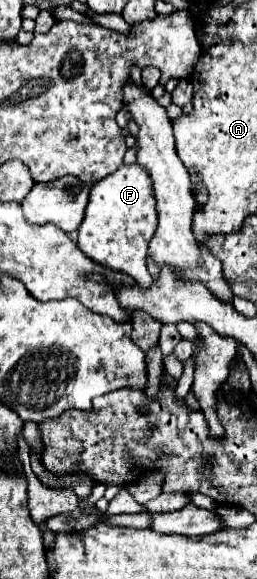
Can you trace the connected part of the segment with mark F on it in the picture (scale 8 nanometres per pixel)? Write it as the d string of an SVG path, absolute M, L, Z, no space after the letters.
M123 165L105 181L97 181L89 193L85 219L77 231L77 247L103 267L131 275L143 289L153 285L147 271L147 247L157 227L155 197L149 173L141 165Z

